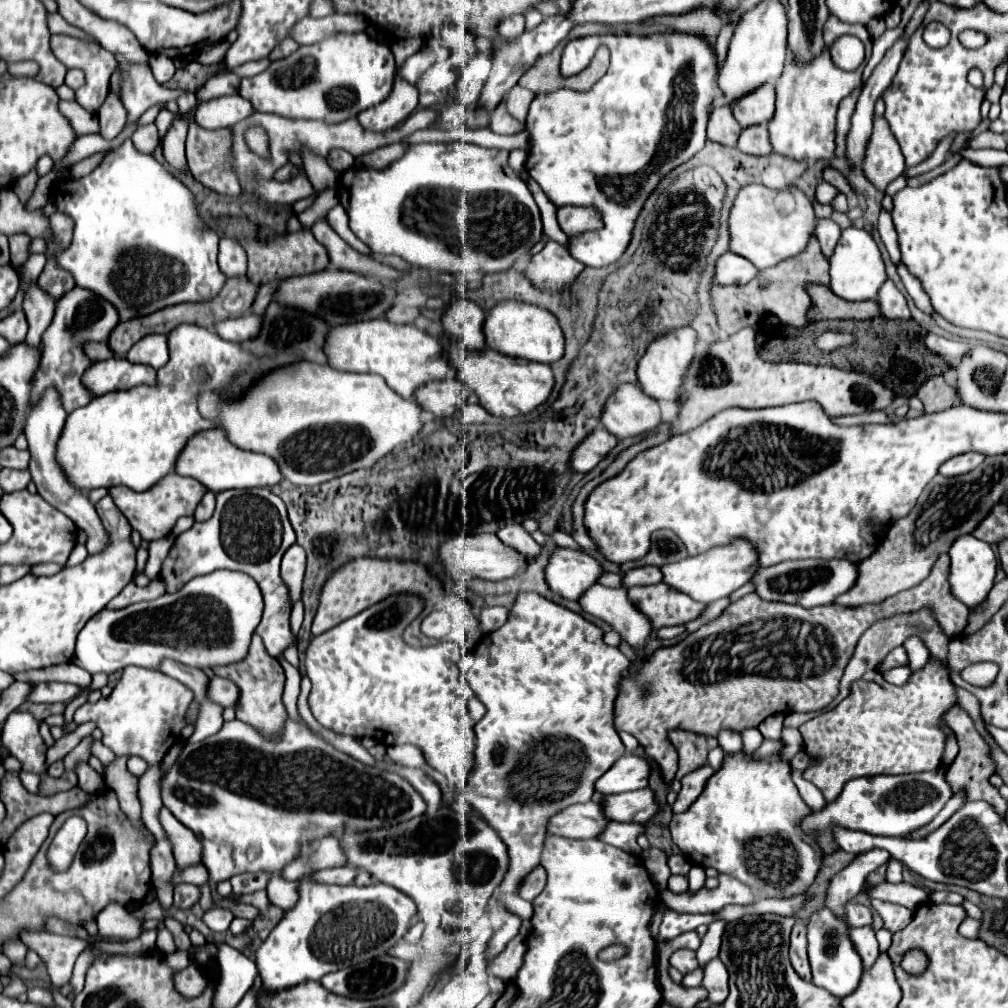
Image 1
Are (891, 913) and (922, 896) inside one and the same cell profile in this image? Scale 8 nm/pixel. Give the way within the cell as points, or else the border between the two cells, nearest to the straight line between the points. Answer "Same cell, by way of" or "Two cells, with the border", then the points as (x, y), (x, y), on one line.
Two cells, with the border (869, 901), (871, 899), (883, 900), (915, 911)

